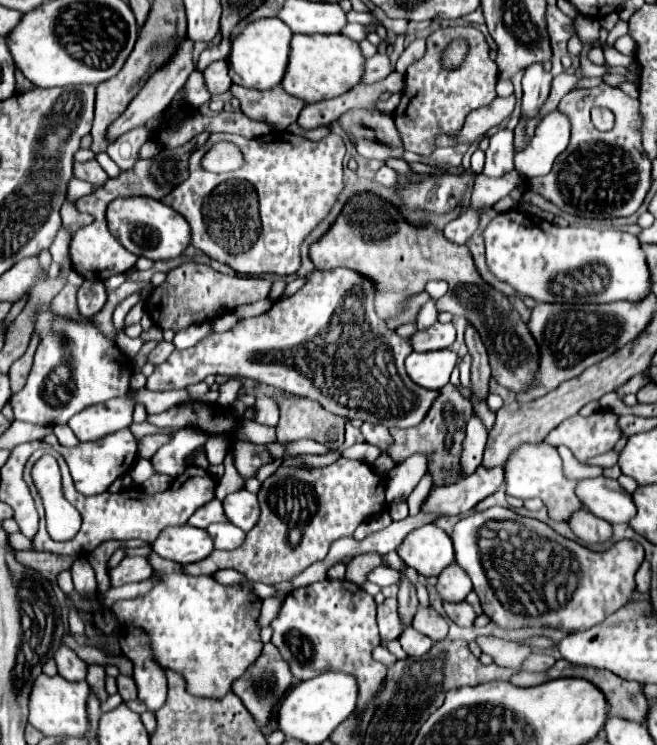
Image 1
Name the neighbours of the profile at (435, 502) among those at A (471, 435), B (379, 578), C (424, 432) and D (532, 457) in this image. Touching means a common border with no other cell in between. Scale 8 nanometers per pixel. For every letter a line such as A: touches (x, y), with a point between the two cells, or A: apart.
A: touches (472, 473)
B: apart
C: touches (448, 484)
D: touches (503, 473)

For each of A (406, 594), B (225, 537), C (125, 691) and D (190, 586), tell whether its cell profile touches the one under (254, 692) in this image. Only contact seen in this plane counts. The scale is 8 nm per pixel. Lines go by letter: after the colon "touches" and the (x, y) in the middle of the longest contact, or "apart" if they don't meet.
A: apart
B: apart
C: apart
D: touches (248, 667)

